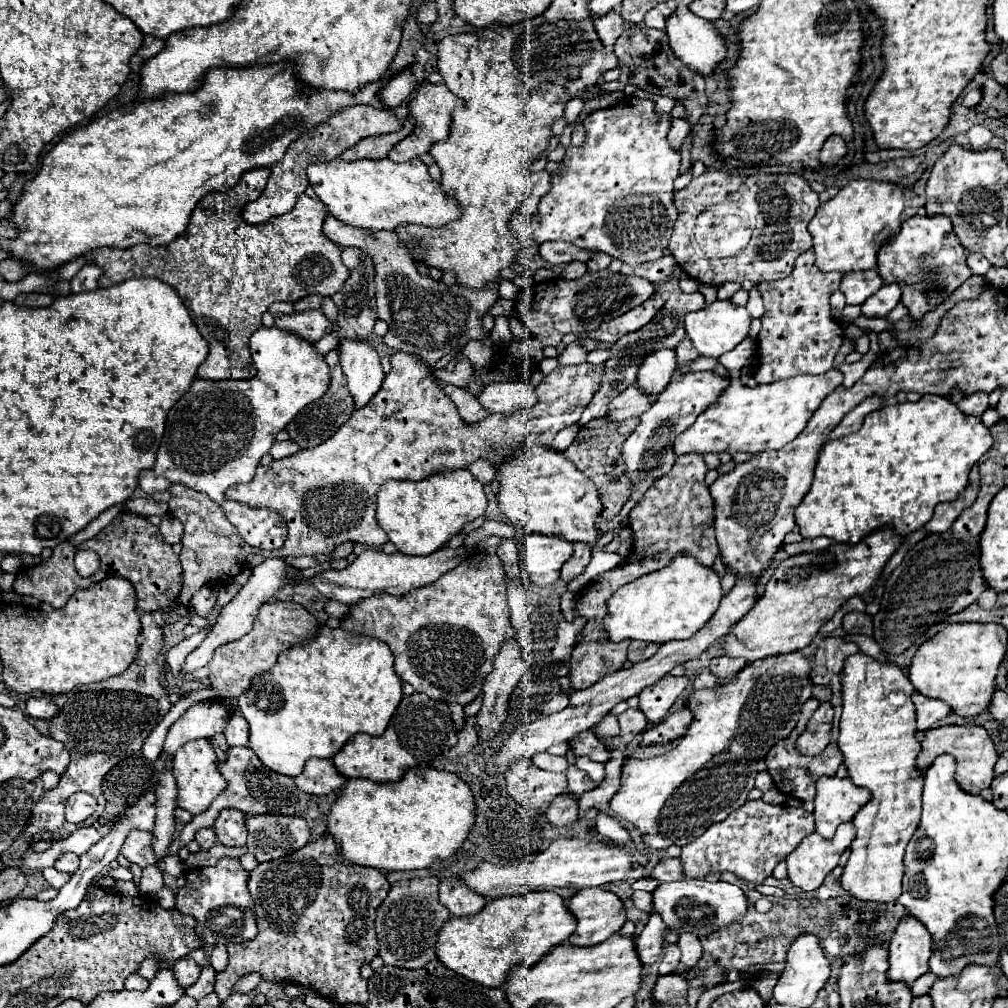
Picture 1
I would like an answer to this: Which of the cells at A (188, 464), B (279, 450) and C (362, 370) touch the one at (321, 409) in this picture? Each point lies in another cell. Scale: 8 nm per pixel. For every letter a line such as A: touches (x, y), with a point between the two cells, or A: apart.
A: touches (318, 398)
B: touches (296, 443)
C: touches (345, 379)

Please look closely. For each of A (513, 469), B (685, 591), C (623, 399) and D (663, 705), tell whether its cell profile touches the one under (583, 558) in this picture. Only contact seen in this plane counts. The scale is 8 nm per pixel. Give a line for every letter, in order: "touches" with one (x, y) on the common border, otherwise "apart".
A: touches (583, 542)
B: apart
C: apart
D: apart

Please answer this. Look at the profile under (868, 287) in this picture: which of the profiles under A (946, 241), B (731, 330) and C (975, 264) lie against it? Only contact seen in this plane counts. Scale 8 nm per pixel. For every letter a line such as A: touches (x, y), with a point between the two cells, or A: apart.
A: touches (880, 276)
B: apart
C: apart

